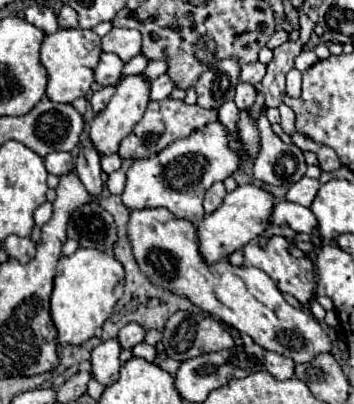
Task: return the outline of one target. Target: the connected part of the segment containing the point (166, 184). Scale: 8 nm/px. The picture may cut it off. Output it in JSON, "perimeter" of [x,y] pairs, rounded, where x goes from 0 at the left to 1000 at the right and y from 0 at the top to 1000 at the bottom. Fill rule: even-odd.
{"perimeter":[[[686,270],[675,280],[664,329],[653,329],[624,300],[585,304],[585,314],[551,319],[534,339],[483,354],[483,364],[466,364],[449,384],[427,394],[404,394],[404,403],[381,399],[359,418],[359,453],[342,478],[347,502],[364,517],[472,512],[494,537],[556,552],[579,537],[579,522],[568,507],[579,473],[602,453],[636,448],[647,433],[658,433],[681,413],[681,403],[692,403],[698,394],[715,394],[737,369],[732,354],[737,349],[732,349],[726,300],[709,290],[703,270]],[[653,349],[681,349],[686,379],[647,369]]]}

